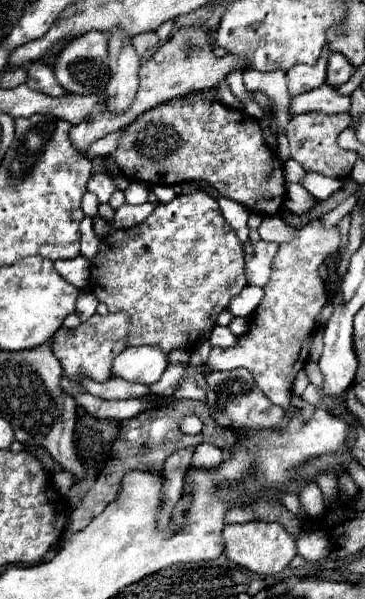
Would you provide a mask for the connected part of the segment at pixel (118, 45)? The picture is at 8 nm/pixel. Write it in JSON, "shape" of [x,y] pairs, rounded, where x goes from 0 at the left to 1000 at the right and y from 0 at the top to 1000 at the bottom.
{"shape":[[[318,53],[296,67],[296,110],[301,137],[285,150],[296,160],[296,184],[334,190],[362,177],[373,164],[384,114],[384,97],[356,77],[356,63],[334,53]]]}

